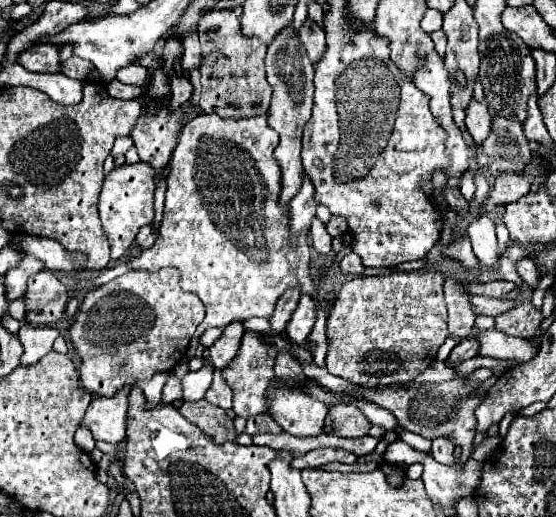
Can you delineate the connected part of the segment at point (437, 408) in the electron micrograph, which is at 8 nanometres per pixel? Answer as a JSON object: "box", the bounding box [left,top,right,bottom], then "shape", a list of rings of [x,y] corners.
{"box":[341,376,485,464],"shape":[[[455,376],[453,380],[449,380],[445,384],[423,384],[423,386],[411,386],[411,388],[385,386],[385,388],[377,388],[377,390],[369,390],[369,392],[341,394],[341,398],[343,398],[343,402],[349,402],[349,400],[373,402],[373,404],[389,410],[397,418],[399,426],[403,426],[405,430],[415,432],[423,438],[433,440],[433,436],[449,436],[449,440],[453,440],[453,444],[461,448],[459,462],[465,464],[471,456],[475,428],[477,428],[477,420],[475,420],[473,412],[475,412],[477,404],[481,404],[481,400],[485,398],[485,394],[477,396],[477,388],[479,386],[467,386],[465,376]]]}

